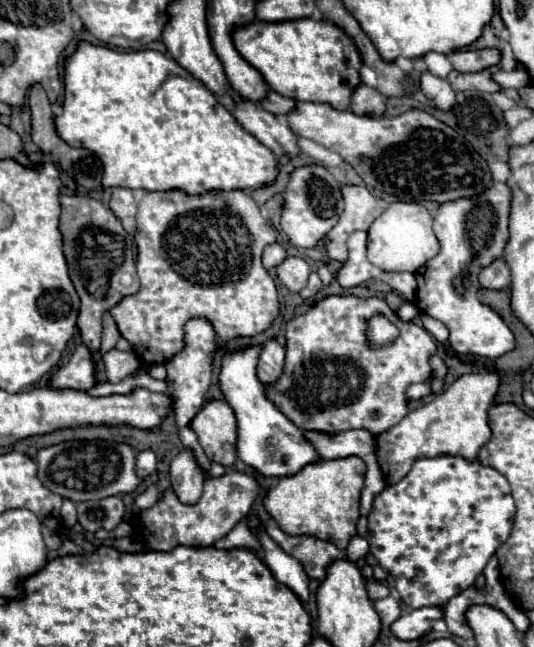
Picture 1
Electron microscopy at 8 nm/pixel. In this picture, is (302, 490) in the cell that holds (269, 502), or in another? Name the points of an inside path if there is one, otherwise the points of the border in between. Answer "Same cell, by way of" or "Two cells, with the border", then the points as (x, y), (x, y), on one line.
Same cell, by way of (287, 499)

